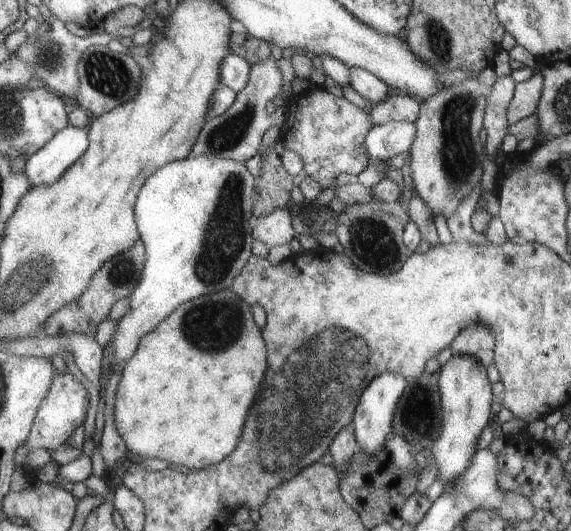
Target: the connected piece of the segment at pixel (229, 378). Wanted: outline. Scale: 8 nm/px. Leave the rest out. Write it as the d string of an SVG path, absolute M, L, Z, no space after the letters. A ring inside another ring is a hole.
M224 289L215 293L196 297L195 299L183 302L175 308L154 331L148 332L139 340L136 352L132 355L122 371L122 377L117 385L114 416L118 434L124 440L127 450L132 453L135 459L162 459L169 464L176 466L186 466L192 471L208 468L222 462L236 448L240 435L243 434L243 426L246 416L250 412L250 406L254 402L258 384L266 372L267 345L262 340L260 328L256 326L252 318L250 305L232 289Z

